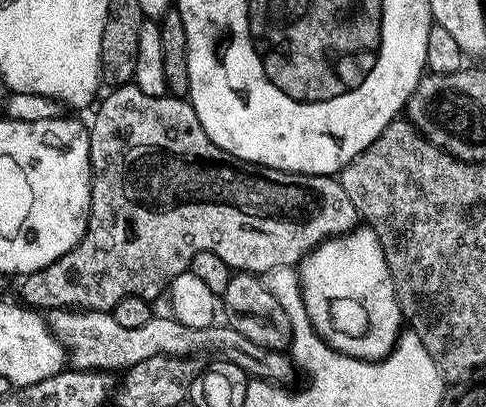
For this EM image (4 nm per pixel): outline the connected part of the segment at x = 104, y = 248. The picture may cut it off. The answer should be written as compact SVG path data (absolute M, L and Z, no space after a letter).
M132 84L113 87L109 93L106 99L103 97L97 103L99 106L94 114L94 123L91 121L88 126L90 132L90 215L86 218L86 231L67 254L60 256L60 260L48 264L43 270L27 274L21 279L23 298L21 301L27 307L38 312L67 308L110 312L113 311L117 302L124 300L124 296L135 294L147 300L154 300L161 290L163 293L169 287L173 278L189 271L190 261L192 256L196 256L196 252L216 252L216 256L220 256L220 260L224 260L224 264L228 264L231 271L264 276L270 270L297 267L311 250L315 250L327 238L349 234L359 225L359 212L352 204L352 200L348 200L348 192L344 192L342 183L337 177L324 174L289 174L276 168L245 162L224 152L224 148L212 144L208 132L204 132L200 124L200 116L196 116L193 106L185 97L144 96L144 92L140 92L140 88Z

